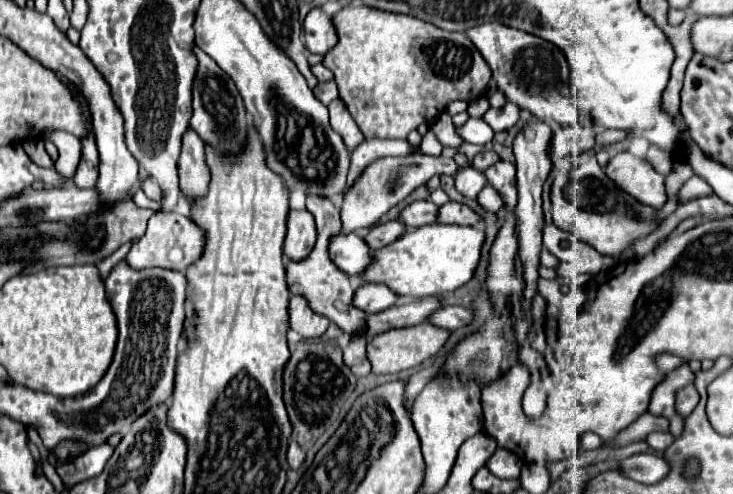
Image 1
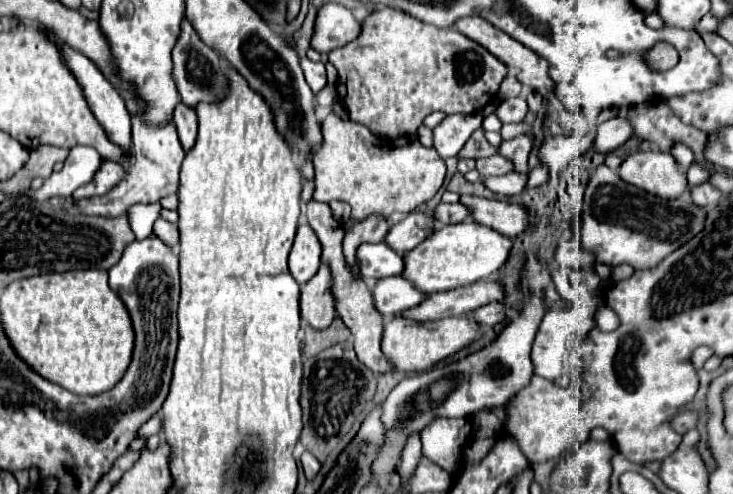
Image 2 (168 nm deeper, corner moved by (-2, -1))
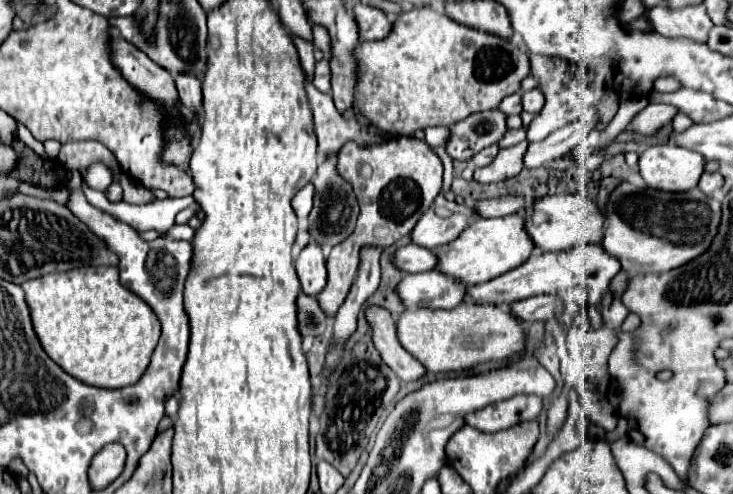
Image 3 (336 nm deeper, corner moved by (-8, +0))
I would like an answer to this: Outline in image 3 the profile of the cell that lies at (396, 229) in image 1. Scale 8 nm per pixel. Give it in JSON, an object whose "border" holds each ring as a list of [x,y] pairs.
{"border":[[[452,205],[452,215],[448,219],[440,219],[434,215],[434,207],[430,207],[420,221],[416,223],[416,227],[412,229],[410,237],[412,243],[426,247],[426,249],[436,249],[438,245],[444,245],[452,239],[456,239],[462,229],[468,225],[468,217],[474,217],[472,209],[466,209],[462,205]]]}

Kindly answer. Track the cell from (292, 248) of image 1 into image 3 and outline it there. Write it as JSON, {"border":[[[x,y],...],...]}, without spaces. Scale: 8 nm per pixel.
{"border":[[[308,243],[298,259],[294,261],[298,279],[302,283],[302,291],[306,295],[318,295],[326,285],[326,261],[322,249],[316,243]]]}

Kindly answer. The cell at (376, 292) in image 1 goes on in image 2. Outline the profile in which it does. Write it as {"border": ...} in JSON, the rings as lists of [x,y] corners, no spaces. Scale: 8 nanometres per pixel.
{"border":[[[404,276],[382,278],[374,288],[374,304],[382,316],[396,316],[424,302],[426,294],[416,290]]]}

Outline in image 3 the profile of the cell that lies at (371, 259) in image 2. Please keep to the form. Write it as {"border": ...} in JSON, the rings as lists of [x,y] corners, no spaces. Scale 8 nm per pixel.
{"border":[[[414,243],[404,245],[394,251],[392,263],[402,271],[402,273],[422,273],[430,271],[436,265],[436,257],[430,249],[418,247]]]}

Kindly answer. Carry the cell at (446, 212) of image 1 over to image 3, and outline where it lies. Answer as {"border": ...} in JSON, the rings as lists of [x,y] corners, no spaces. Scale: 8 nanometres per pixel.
{"border":[[[554,195],[554,197],[538,197],[526,209],[518,213],[524,219],[524,229],[546,253],[568,251],[578,243],[600,243],[602,229],[604,229],[604,215],[596,207],[594,201],[582,195]]]}

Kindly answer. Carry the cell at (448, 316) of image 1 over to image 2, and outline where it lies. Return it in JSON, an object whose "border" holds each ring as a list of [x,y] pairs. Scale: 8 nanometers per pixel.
{"border":[[[494,302],[494,304],[486,304],[478,310],[474,310],[474,314],[470,314],[478,324],[482,326],[494,326],[494,324],[500,324],[504,322],[506,318],[506,306],[500,304],[500,302]]]}

